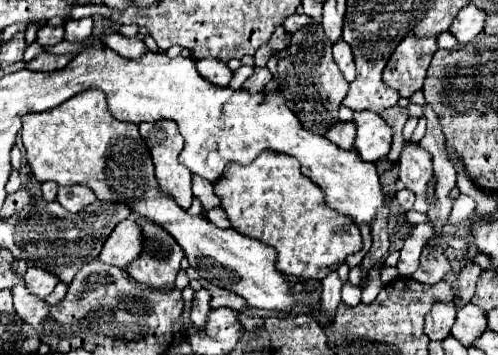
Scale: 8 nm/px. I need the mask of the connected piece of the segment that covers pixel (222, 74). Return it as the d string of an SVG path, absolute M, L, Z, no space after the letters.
M207 57L207 59L197 61L197 71L201 73L203 79L207 79L213 85L219 85L219 87L227 87L231 77L233 77L231 69L215 57Z

